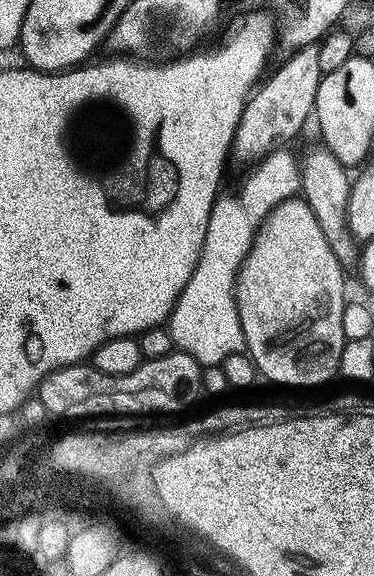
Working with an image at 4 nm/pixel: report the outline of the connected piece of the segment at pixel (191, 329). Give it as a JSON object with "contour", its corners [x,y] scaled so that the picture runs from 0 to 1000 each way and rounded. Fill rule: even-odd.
{"contour":[[[743,257],[711,266],[674,292],[652,313],[639,337],[628,342],[602,340],[580,344],[564,361],[561,382],[551,392],[548,420],[540,422],[537,441],[505,490],[495,490],[495,503],[484,503],[479,523],[468,526],[452,550],[452,575],[460,599],[476,609],[505,615],[537,635],[586,635],[615,616],[658,606],[660,595],[650,585],[647,563],[628,524],[628,484],[639,477],[639,465],[671,432],[682,410],[706,378],[751,349],[773,344],[767,333],[767,267],[765,259]]]}

